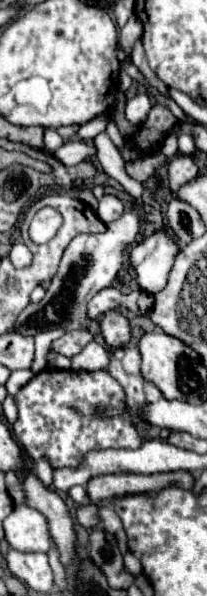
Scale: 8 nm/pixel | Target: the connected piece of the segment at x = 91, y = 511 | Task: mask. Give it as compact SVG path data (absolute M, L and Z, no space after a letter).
M79 505L77 507L77 521L81 527L93 527L99 523L97 519L97 505Z

